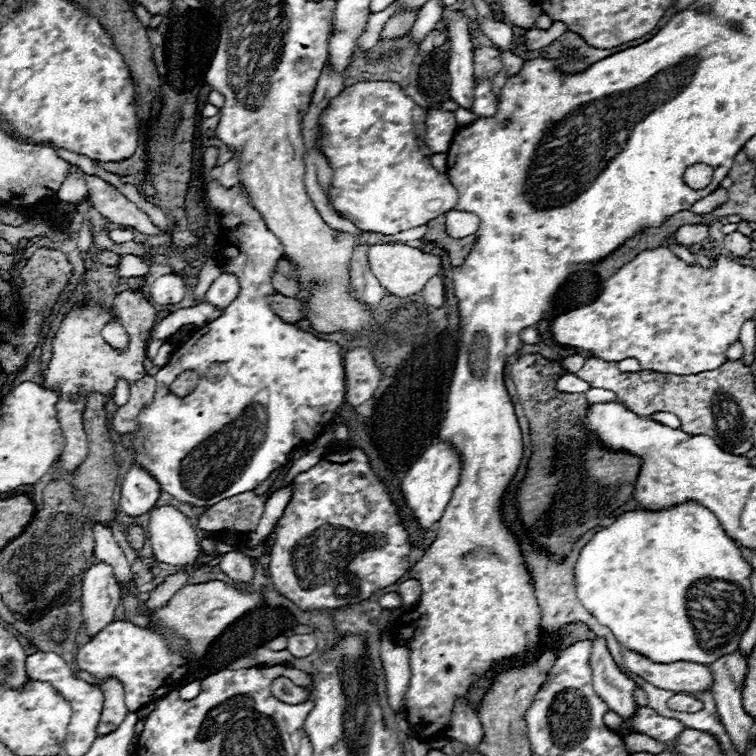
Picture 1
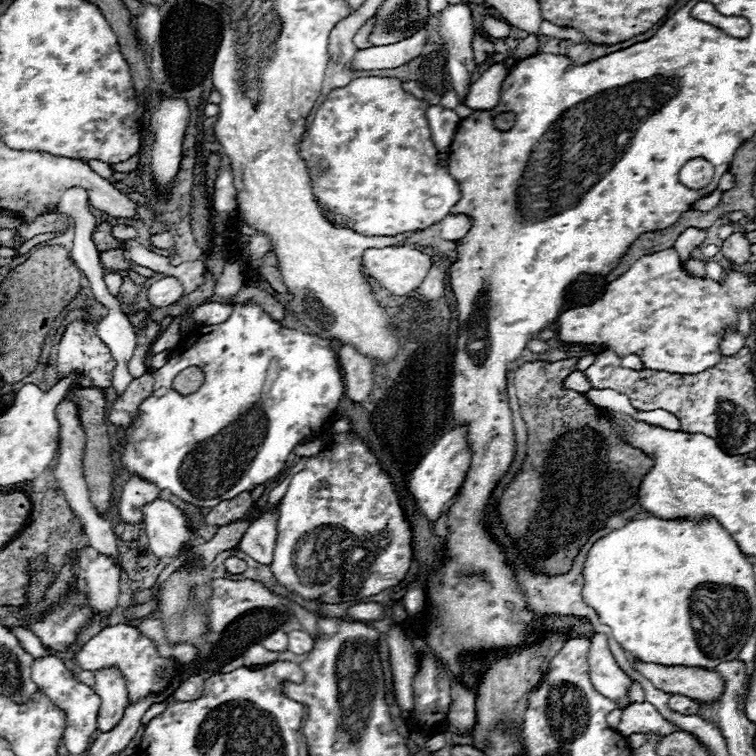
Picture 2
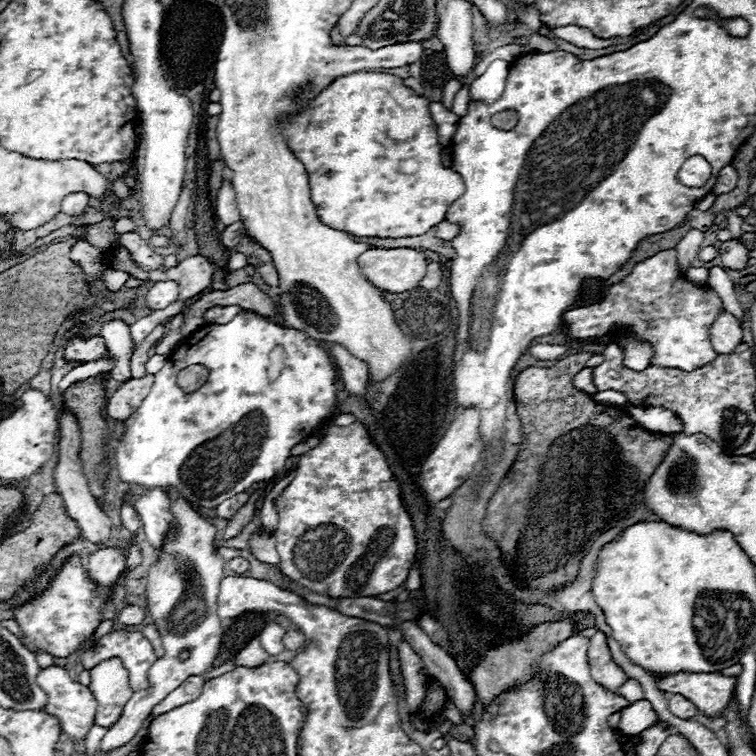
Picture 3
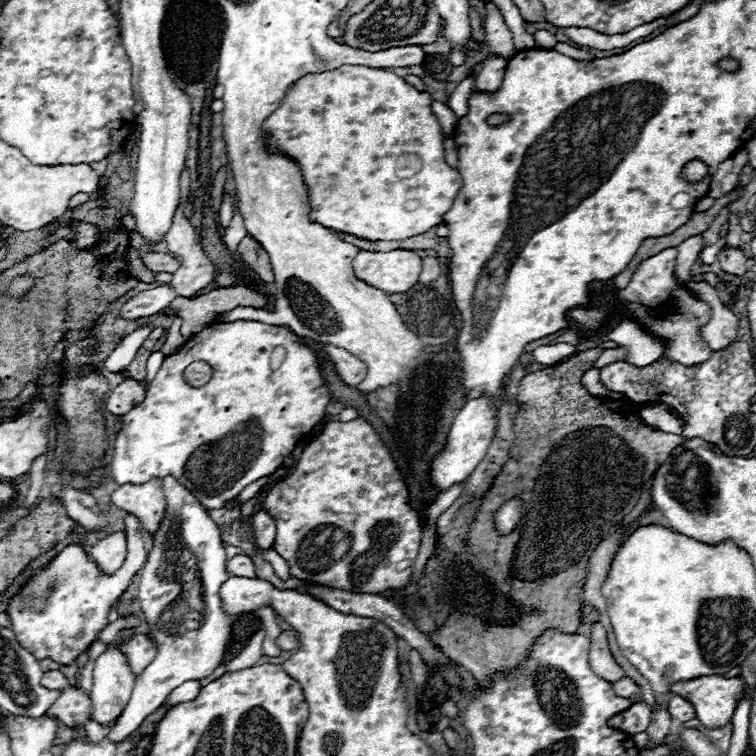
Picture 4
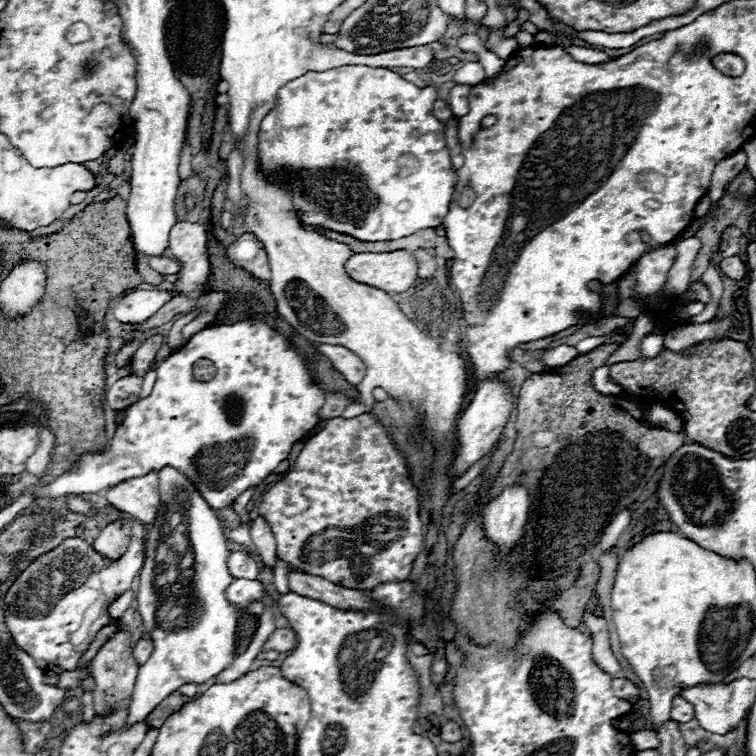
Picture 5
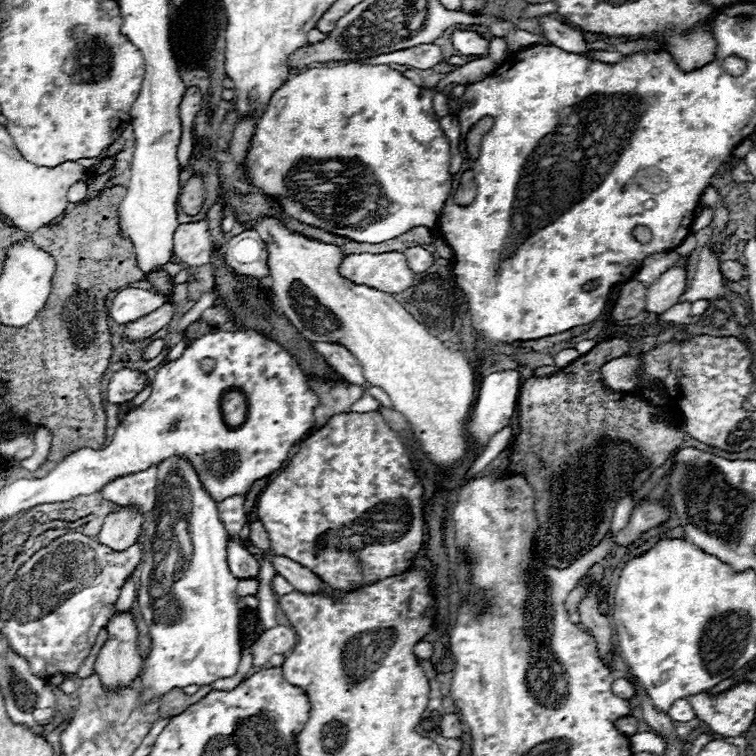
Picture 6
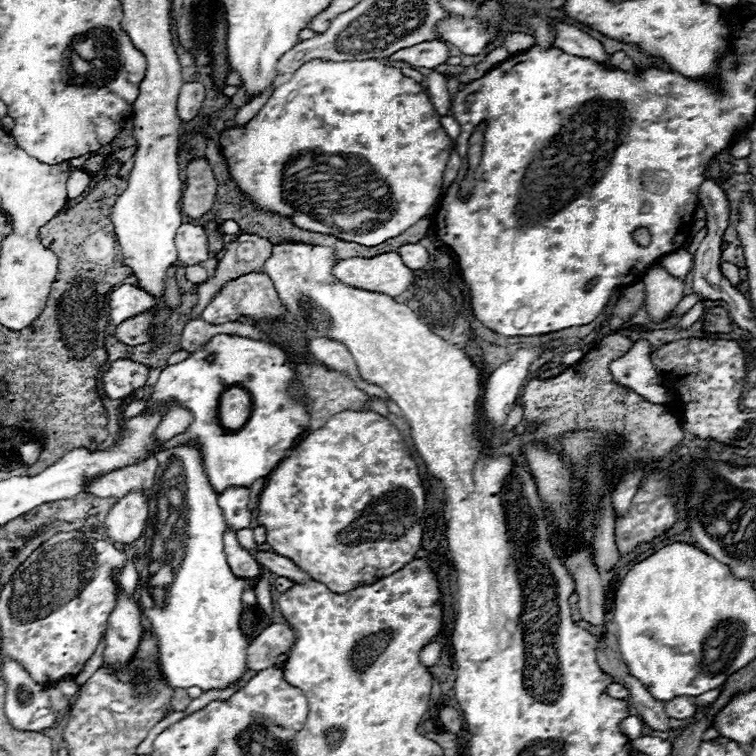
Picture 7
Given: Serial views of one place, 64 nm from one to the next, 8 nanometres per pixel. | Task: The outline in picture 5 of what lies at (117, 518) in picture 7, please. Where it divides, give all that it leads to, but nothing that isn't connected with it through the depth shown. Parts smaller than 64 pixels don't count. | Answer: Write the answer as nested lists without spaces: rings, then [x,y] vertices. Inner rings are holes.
[[[124,518],[122,522],[108,524],[102,530],[102,534],[94,540],[92,548],[98,554],[102,554],[106,560],[110,560],[110,562],[118,560],[126,552],[128,544],[130,544],[130,536],[132,536],[132,524],[130,524],[130,520],[132,518]]]

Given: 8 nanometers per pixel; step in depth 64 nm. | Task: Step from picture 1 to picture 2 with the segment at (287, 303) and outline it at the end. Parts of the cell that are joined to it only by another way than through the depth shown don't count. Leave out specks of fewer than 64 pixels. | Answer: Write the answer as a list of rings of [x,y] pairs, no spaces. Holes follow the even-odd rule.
[[[244,286],[240,290],[240,294],[232,302],[244,302],[244,300],[250,300],[250,298],[254,298],[274,320],[284,320],[286,318],[286,310],[288,310],[286,304],[276,300],[272,294],[268,294],[268,292],[260,290],[260,288],[246,288]]]

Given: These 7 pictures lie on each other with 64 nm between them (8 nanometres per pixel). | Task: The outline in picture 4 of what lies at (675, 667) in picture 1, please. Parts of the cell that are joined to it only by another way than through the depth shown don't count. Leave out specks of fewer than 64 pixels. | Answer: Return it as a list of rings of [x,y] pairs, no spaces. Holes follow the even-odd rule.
[[[700,676],[694,680],[680,680],[670,684],[670,692],[684,696],[696,708],[696,716],[706,728],[732,722],[742,688],[744,682],[740,678],[728,680],[724,676]]]

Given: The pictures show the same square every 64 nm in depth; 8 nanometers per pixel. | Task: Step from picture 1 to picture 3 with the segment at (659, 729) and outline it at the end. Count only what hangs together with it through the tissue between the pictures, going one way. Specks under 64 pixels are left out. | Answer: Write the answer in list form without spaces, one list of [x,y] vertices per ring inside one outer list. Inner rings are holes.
[[[638,700],[622,710],[622,720],[618,724],[618,730],[622,734],[640,734],[642,730],[656,726],[658,722],[660,718],[654,712],[652,704],[648,704],[648,700]]]

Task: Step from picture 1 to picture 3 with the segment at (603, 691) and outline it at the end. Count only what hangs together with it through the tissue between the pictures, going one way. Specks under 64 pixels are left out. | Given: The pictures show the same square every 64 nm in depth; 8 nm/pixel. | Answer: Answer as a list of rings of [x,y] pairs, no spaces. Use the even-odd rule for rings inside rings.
[[[596,632],[590,638],[590,648],[588,648],[588,666],[592,680],[606,688],[608,692],[618,692],[618,688],[628,680],[624,672],[620,672],[620,666],[612,660],[612,654],[606,644],[604,632]]]

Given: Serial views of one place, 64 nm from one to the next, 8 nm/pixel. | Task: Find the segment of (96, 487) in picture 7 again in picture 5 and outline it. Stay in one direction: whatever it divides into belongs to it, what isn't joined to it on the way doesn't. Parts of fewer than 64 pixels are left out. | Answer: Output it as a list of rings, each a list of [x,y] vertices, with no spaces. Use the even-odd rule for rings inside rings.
[[[150,472],[148,476],[142,476],[136,480],[126,480],[124,484],[116,484],[108,490],[106,500],[114,508],[152,526],[156,520],[158,508],[160,508],[158,474]]]

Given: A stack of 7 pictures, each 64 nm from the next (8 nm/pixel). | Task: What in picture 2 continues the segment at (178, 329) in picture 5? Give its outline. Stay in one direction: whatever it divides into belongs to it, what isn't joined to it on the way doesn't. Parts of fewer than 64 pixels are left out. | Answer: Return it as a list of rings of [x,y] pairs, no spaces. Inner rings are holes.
[[[181,316],[173,318],[171,324],[168,326],[168,330],[162,332],[162,334],[156,338],[156,342],[150,346],[150,352],[152,352],[152,354],[158,354],[158,352],[162,352],[162,350],[166,350],[166,348],[174,348],[174,346],[178,344],[178,340],[180,340],[178,322],[181,322],[181,320]]]

